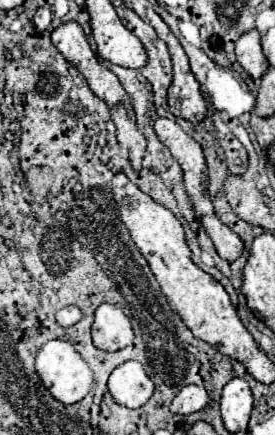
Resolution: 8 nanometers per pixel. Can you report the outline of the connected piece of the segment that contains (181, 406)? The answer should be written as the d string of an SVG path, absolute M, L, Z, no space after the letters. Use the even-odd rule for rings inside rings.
M190 384L188 388L182 388L180 394L172 400L170 412L174 414L192 414L202 410L208 404L208 392L204 386Z

